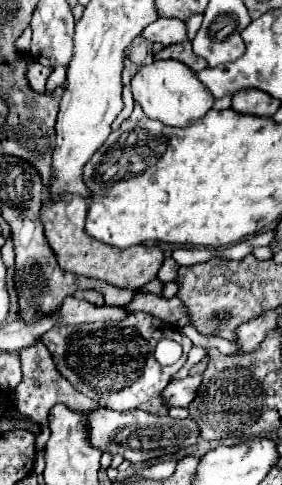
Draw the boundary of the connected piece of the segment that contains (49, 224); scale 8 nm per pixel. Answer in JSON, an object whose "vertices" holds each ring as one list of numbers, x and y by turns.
{"vertices":[[63,195,63,199,55,199,55,203,45,201,41,207,39,219,43,223,47,243,53,249,61,269,95,277,95,279,107,281,109,285,125,287,133,291,157,277,157,271,163,263,163,251,157,245,153,247,139,245,139,247,129,247,129,249,117,249,117,247,105,245,101,241,91,239,85,233,83,229,85,217,87,217,87,199,79,199,79,195]]}

